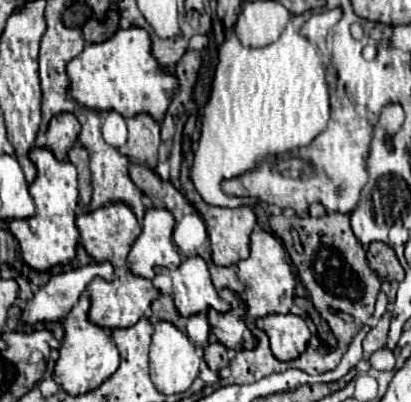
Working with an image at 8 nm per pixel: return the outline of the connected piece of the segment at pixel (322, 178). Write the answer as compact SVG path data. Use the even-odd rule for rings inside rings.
M335 84L335 92L331 94L331 120L325 132L321 132L309 146L301 148L301 150L291 150L289 154L283 154L283 174L281 170L277 170L277 164L265 162L261 164L257 170L253 170L253 174L245 174L245 178L233 178L229 182L223 182L221 188L225 194L229 196L251 196L251 198L259 198L267 204L275 204L279 208L293 208L297 216L307 216L309 208L313 204L323 204L327 212L341 212L341 214L349 214L355 210L357 202L359 202L359 192L367 182L367 154L369 154L369 144L373 140L373 124L369 120L363 120L357 112L353 102L347 98L345 90L341 84Z

